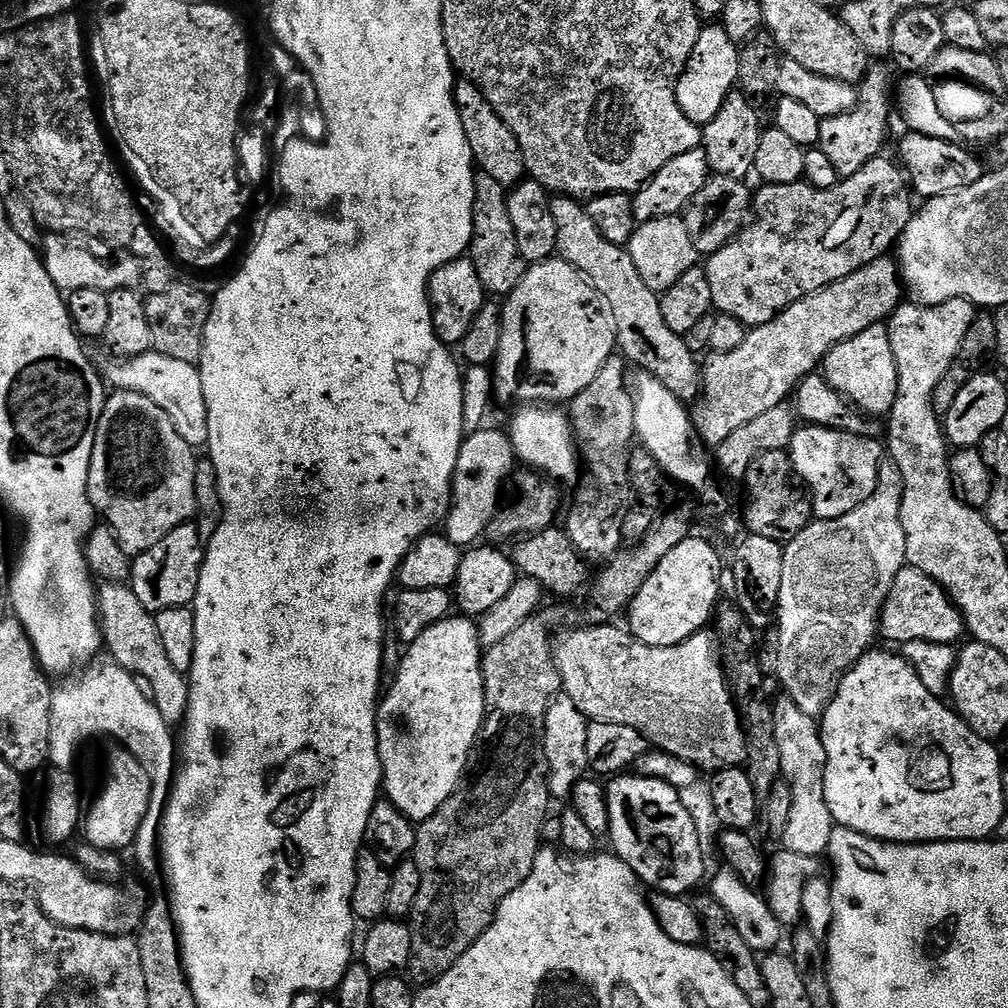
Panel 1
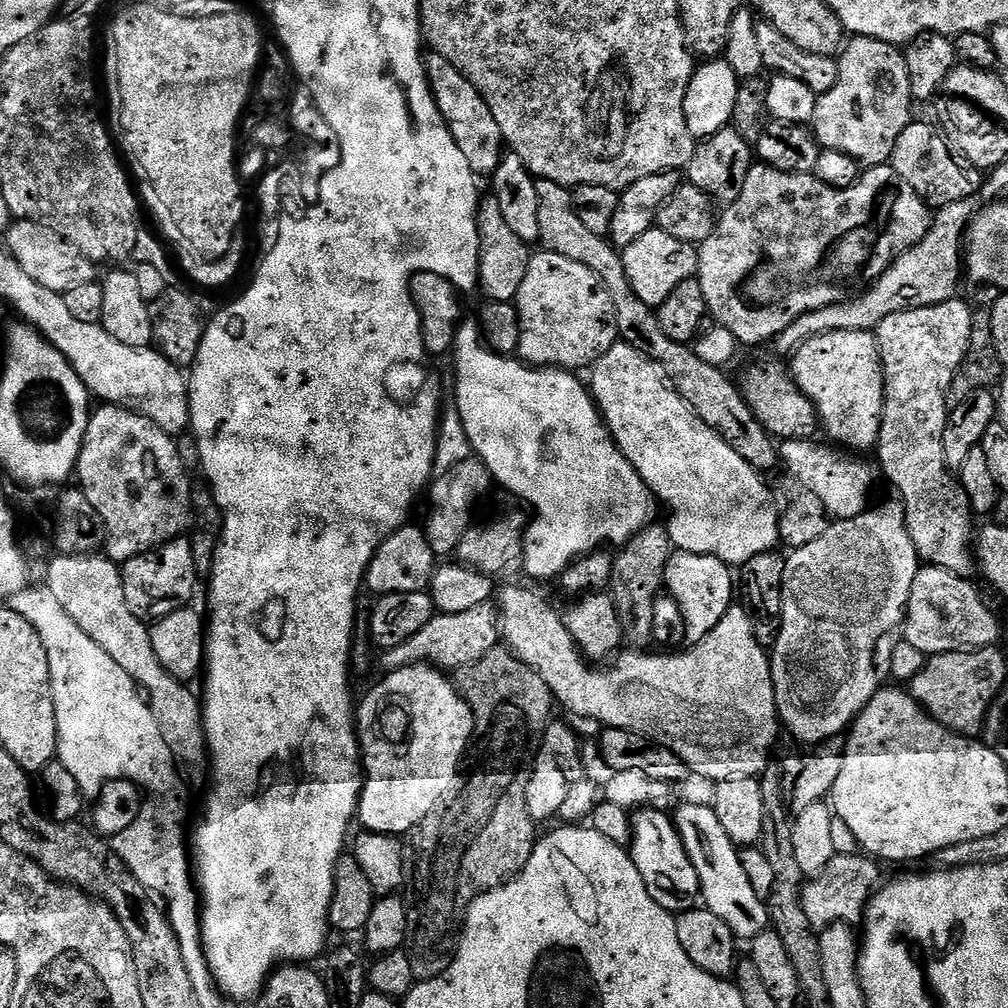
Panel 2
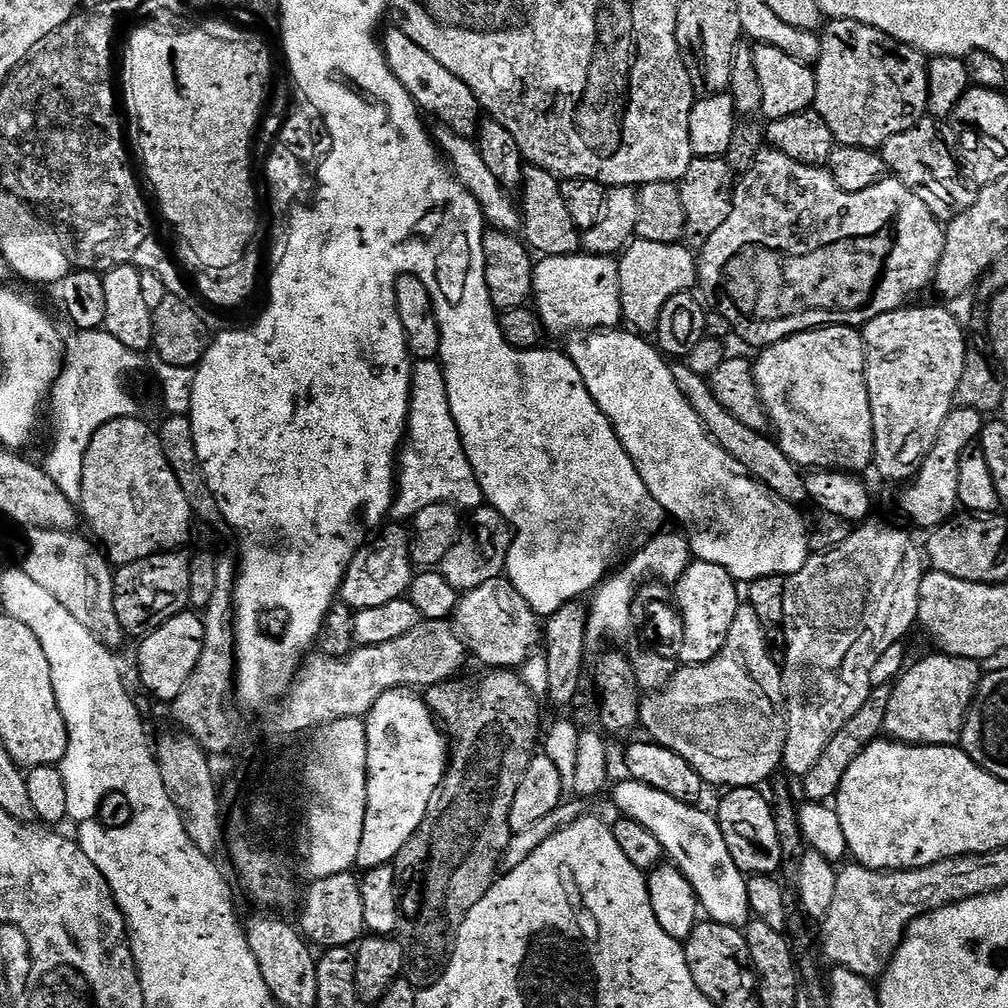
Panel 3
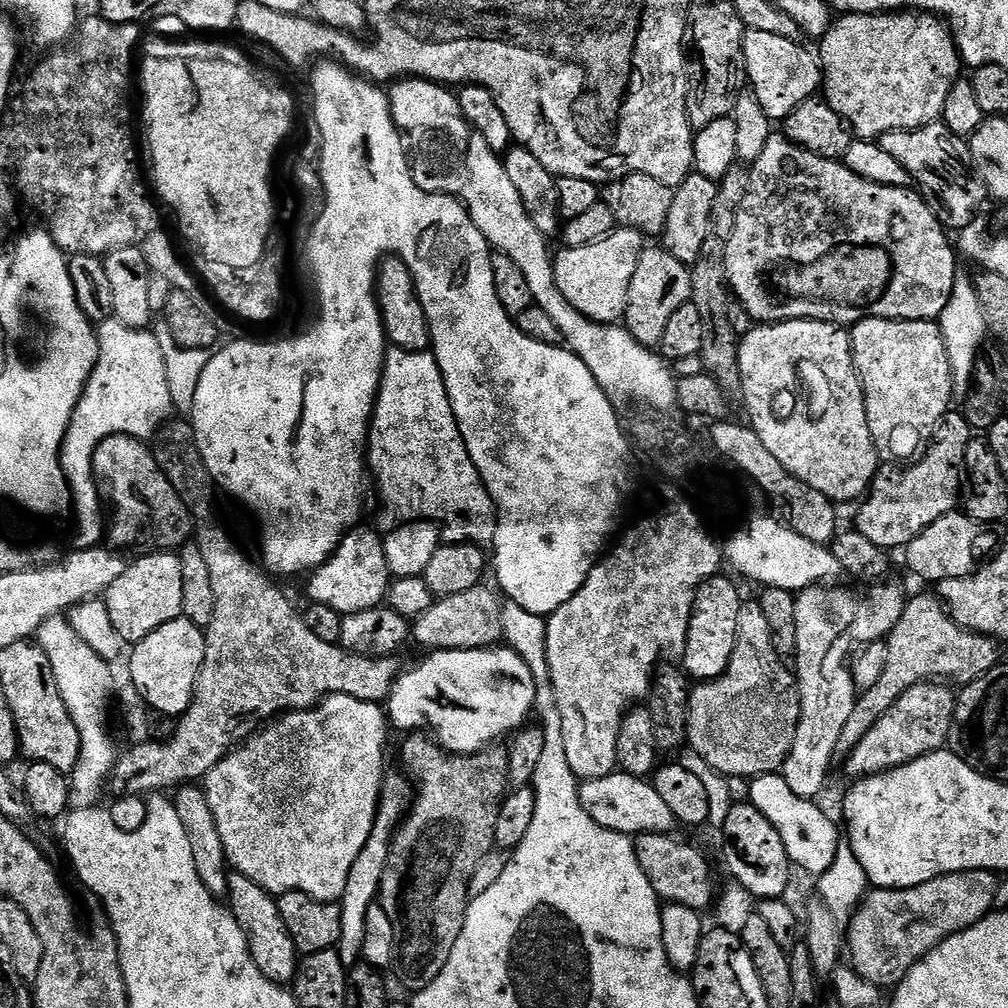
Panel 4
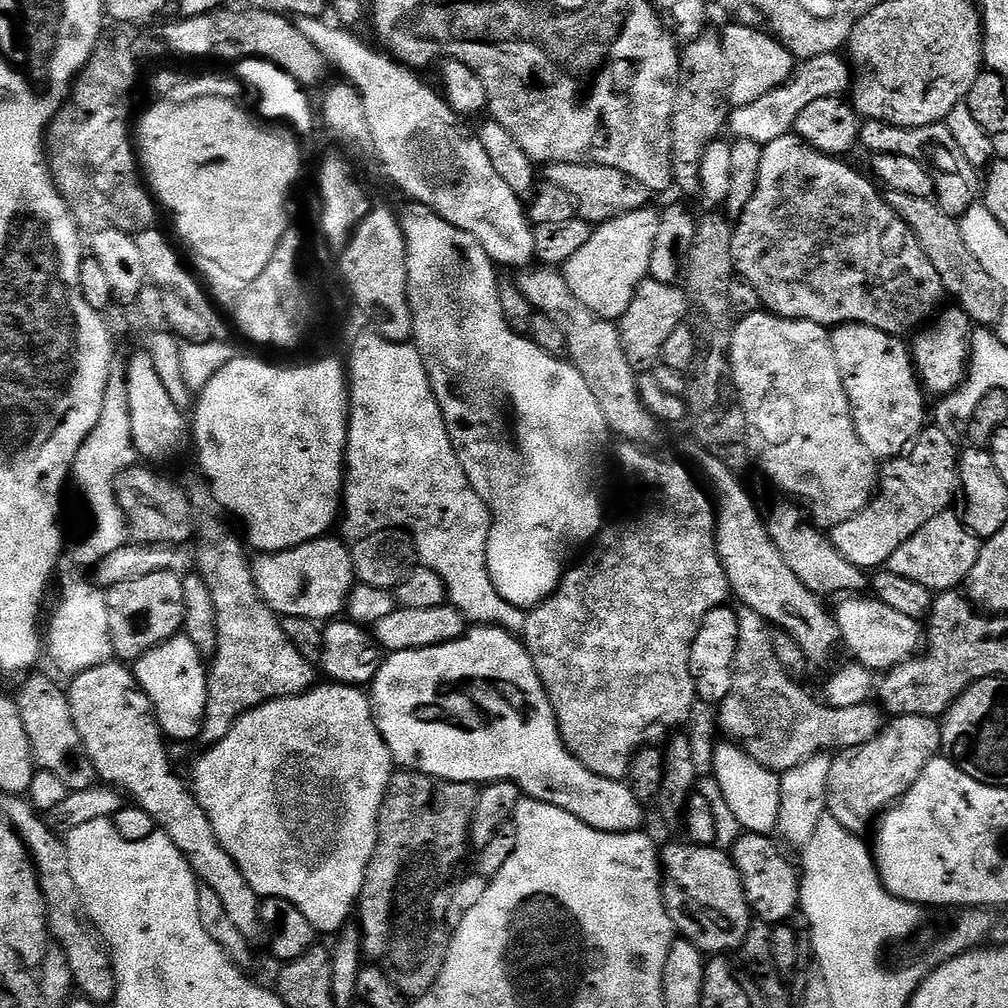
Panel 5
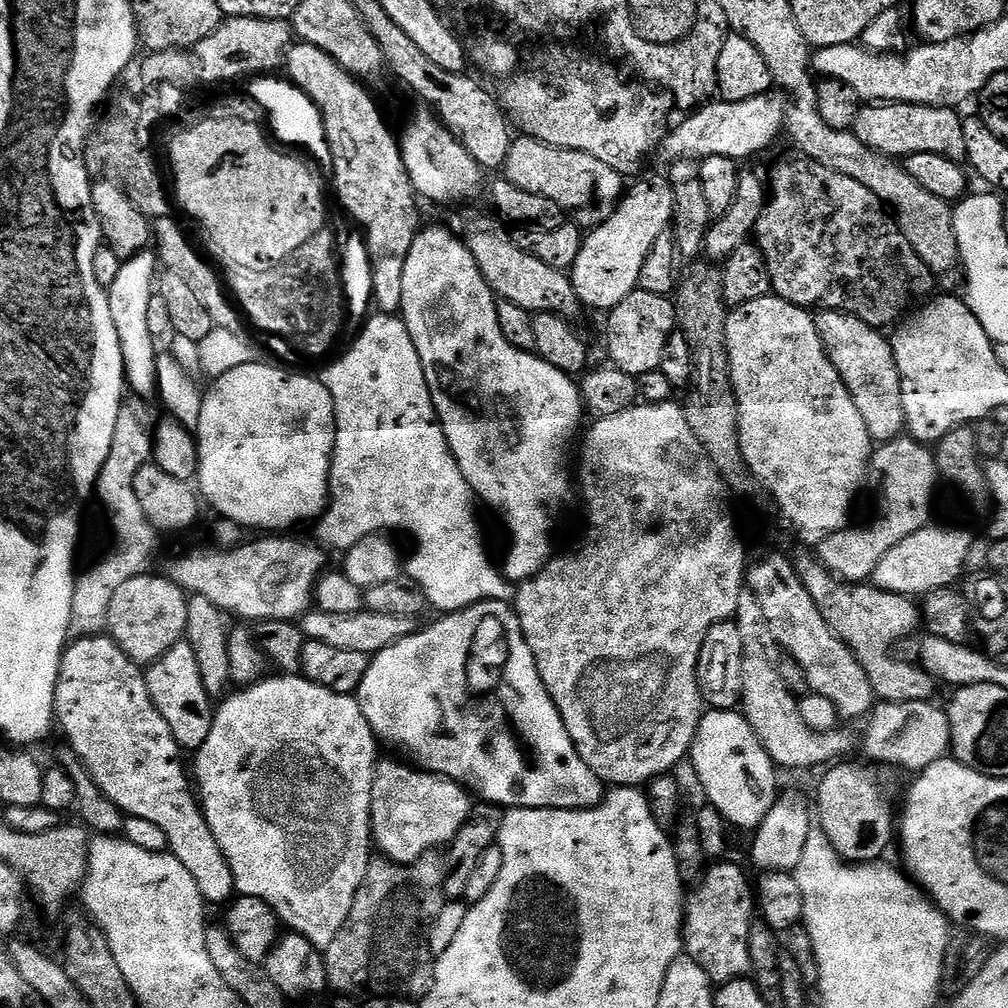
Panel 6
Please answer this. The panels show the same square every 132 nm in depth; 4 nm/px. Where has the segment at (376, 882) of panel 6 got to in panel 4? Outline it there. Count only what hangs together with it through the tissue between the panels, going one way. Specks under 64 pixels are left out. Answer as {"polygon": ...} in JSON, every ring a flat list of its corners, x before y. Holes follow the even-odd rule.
{"polygon":[[412,734,405,740,408,741,400,752,400,760,405,768,403,771,415,783,416,780,420,783,420,790,418,786,411,808,396,829,396,835,392,837,392,849,386,858,378,903,394,924,394,972,400,975,400,980,409,988,409,993,415,994,430,986,430,982,442,974,442,966,446,966,450,950,454,950,454,942,458,942,458,934,462,934,471,875,477,869,478,862,496,848,494,825,498,822,500,807,504,805,504,798,510,789,508,754,503,747,489,746,480,752,453,754,444,751,424,734]]}

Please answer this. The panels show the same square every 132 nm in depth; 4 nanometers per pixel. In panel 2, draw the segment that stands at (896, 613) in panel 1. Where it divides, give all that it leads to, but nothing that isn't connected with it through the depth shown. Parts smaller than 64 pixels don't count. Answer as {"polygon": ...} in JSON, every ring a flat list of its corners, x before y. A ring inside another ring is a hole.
{"polygon":[[921,567,914,586,910,586,908,609,904,612,902,636,906,643,925,657,993,647,1000,636,1000,620,970,581,963,576,953,576,945,568]]}

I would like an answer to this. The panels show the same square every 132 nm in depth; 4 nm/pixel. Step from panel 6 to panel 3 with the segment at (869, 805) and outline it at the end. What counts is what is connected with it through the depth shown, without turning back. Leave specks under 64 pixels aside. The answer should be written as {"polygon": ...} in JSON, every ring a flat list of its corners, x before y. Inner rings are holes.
{"polygon":[[935,655,928,656,925,660,918,661,917,664,909,663,895,683,891,685,884,719,884,732,891,739,900,741,901,744,959,745,960,735,964,729,964,719,968,717,972,700,976,696,976,687,980,684,981,665,975,660,957,656]]}

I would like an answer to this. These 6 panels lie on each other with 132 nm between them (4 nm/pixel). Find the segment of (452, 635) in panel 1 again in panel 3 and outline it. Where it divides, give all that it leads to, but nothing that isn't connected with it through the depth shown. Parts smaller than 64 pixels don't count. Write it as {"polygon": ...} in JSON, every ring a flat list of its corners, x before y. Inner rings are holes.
{"polygon":[[395,688,386,690,378,702,368,711,364,720,366,730,366,766,368,781,366,782,365,822,362,826,362,840,358,842,358,858,356,868,367,870,383,864,392,864,396,856,410,842,414,830,422,826,422,818,426,818,428,807,436,796,436,789,444,780,448,771,450,745,442,731,441,725,434,719,423,695,411,688]]}

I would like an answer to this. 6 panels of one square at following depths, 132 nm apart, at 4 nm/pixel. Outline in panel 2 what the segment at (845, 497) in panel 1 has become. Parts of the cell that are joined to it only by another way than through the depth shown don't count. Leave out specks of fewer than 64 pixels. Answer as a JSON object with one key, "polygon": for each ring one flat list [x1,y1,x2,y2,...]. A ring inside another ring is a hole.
{"polygon":[[815,439,783,441,778,448,779,459,788,467,790,475,800,479,801,486,814,496,812,498,823,506,831,519,849,520,867,511,872,486,869,466,841,449,816,443]]}

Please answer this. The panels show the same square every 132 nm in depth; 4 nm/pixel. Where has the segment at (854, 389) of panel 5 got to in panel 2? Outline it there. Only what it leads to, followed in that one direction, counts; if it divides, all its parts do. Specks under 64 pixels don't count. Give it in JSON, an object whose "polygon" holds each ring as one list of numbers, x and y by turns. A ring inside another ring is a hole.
{"polygon":[[953,298,938,306,890,314,890,318,874,329,884,367,884,413,878,445,880,468,900,491,904,525,921,561,963,577,974,568,974,527,969,505,958,495,953,477,952,480,948,477,944,431,950,411,948,391,968,349,972,314,971,307,967,308,960,298]]}

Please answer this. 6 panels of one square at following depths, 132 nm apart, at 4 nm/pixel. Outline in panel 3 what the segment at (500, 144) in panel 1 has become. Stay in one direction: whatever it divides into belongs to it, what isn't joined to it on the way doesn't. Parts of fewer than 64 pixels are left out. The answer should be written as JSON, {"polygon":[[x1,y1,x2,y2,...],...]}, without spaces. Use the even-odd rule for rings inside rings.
{"polygon":[[395,26,389,27,388,33,385,31,382,36,382,47,384,57,398,82,406,86,410,98,420,109,421,113,433,116,436,120,441,120,443,127,449,132,459,136,475,137,479,133,482,123,482,109,480,103,474,98,474,90,462,82,462,78,450,74,442,62,438,62,431,54,426,54,422,46,417,46,415,42,410,42,406,34]]}

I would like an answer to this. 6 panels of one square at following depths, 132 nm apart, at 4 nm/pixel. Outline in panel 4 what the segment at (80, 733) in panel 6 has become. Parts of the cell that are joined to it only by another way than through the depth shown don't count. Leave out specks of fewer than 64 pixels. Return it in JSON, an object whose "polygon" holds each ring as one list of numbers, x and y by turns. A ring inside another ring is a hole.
{"polygon":[[233,871,228,877,226,900,230,905,232,917,238,922,238,926,242,926,242,934,246,934,254,966,258,966,258,970,262,970,262,974,266,974,270,982,291,985,296,979,296,971,300,969,301,957,294,946,294,938,290,938,290,930,286,930,286,922,282,922,277,897,258,886,258,882]]}

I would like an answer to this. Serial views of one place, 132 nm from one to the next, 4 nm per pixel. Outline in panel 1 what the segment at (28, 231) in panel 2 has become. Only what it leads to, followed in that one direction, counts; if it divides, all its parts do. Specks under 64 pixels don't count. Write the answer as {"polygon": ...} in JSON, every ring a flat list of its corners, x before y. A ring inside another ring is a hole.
{"polygon":[[54,232,45,237,44,252,42,248,44,269,61,293,67,294,83,288,109,293,119,288,135,289,140,284,141,261,131,251,117,250,103,240,79,234]]}

